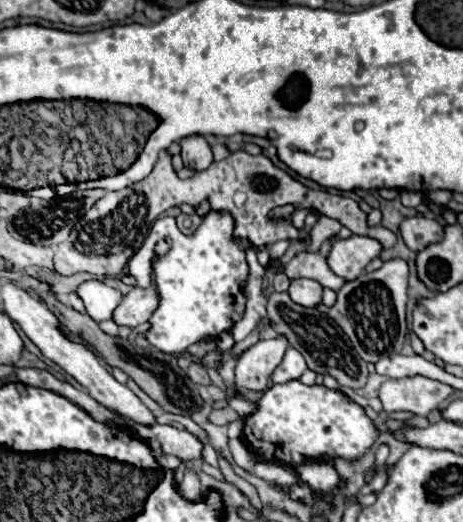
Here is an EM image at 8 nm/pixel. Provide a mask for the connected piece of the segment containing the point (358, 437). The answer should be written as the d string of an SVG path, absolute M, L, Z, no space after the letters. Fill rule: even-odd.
M301 381L273 385L255 405L257 413L247 417L243 441L267 461L299 465L305 459L319 461L321 457L359 459L377 439L377 429L365 417L363 409L351 403L341 391L329 391L323 385L307 387Z

